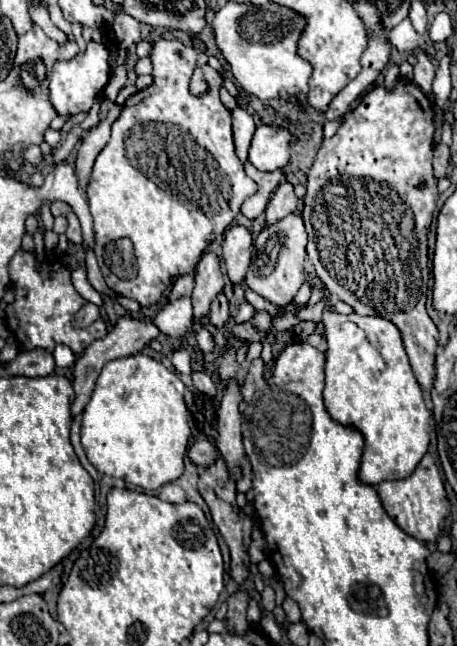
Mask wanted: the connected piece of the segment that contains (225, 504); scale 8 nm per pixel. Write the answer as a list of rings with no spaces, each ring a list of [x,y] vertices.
[[[221,457],[199,475],[199,493],[205,499],[205,503],[209,505],[211,517],[213,517],[221,537],[229,545],[229,551],[231,551],[231,577],[241,585],[249,575],[249,553],[247,553],[247,549],[249,549],[249,543],[251,543],[253,523],[239,519],[241,509],[235,503],[235,493],[237,493],[235,483],[229,479],[229,473],[225,469],[225,461]]]

